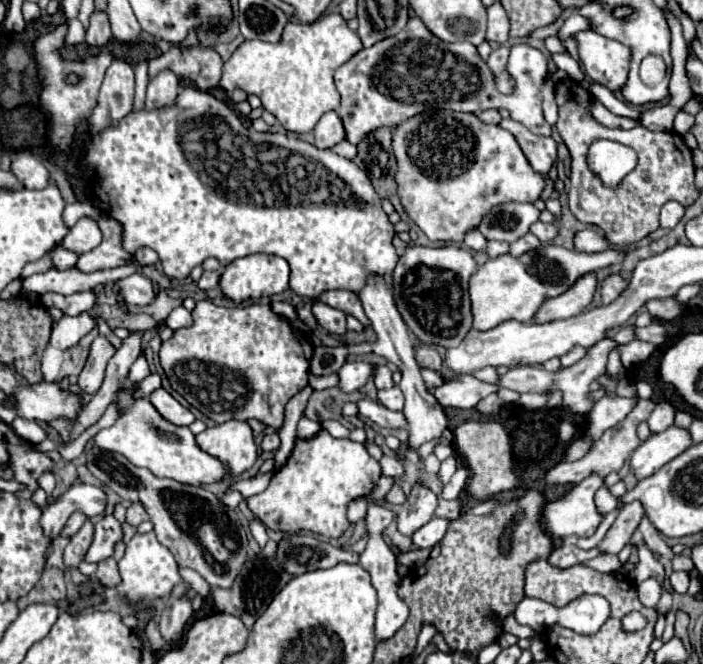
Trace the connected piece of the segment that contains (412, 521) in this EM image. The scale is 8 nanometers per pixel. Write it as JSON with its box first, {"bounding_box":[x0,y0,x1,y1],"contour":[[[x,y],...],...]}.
{"bounding_box":[393,485,437,535],"contour":[[[423,485],[415,487],[403,505],[393,505],[399,533],[413,535],[419,527],[423,527],[433,519],[435,509],[437,509],[437,497],[433,495],[433,491],[429,491]]]}

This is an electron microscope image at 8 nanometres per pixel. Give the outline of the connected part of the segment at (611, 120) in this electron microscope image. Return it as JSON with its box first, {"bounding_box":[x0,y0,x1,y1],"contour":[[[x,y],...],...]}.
{"bounding_box":[589,97,641,129],"contour":[[[591,97],[591,103],[589,103],[589,111],[593,115],[593,119],[605,127],[611,127],[611,129],[633,129],[641,123],[641,119],[631,119],[631,117],[619,117],[615,113],[611,113],[597,97]]]}

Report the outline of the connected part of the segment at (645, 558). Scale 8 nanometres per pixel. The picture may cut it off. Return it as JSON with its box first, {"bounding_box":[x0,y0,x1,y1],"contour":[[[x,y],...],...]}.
{"bounding_box":[631,545,665,583],"contour":[[[639,545],[637,549],[639,549],[639,563],[633,569],[633,573],[631,573],[635,583],[645,581],[647,577],[655,577],[657,581],[663,581],[665,579],[665,569],[659,563],[659,559],[645,545]]]}

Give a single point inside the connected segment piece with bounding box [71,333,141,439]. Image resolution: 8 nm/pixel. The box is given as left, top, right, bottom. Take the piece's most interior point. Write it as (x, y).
(115, 379)

